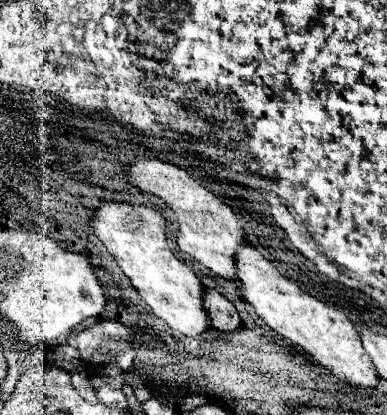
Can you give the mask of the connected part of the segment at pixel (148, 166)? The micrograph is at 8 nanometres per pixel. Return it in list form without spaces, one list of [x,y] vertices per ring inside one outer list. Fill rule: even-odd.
[[[140,160],[130,166],[130,180],[144,192],[160,196],[178,218],[178,246],[194,260],[210,268],[216,276],[236,282],[236,250],[248,244],[238,212],[224,204],[216,194],[200,186],[186,170],[162,160]]]

